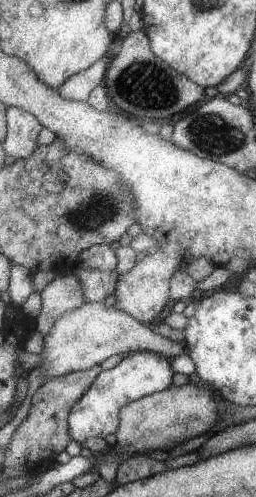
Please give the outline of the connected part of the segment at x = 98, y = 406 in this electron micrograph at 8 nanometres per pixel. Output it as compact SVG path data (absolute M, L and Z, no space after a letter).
M151 351L127 354L112 370L98 374L90 389L78 400L68 418L69 436L81 444L88 437L104 439L113 434L119 426L119 411L128 402L166 390L172 385L171 360Z

